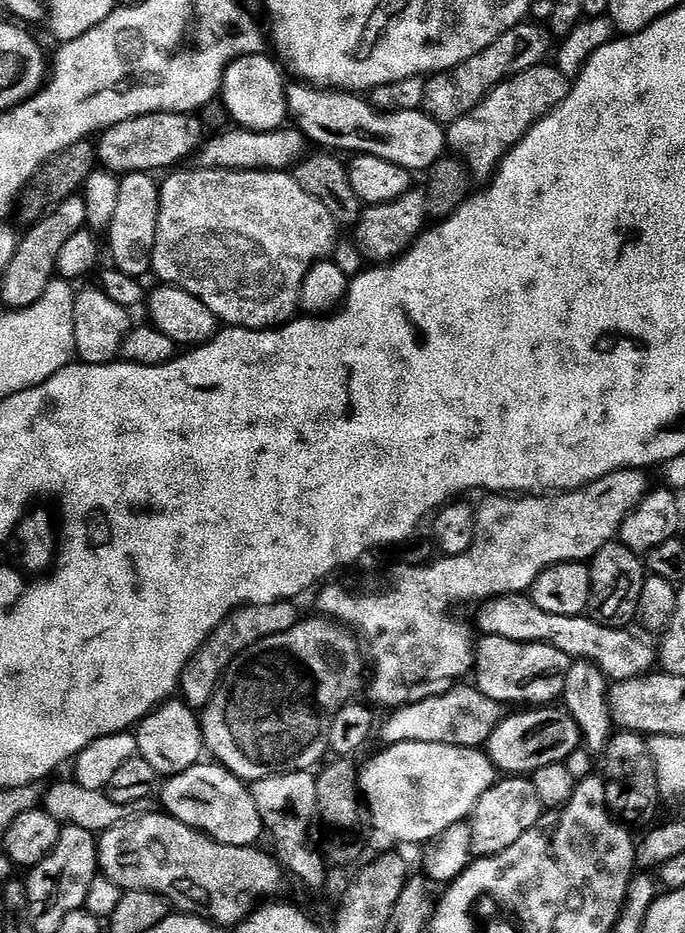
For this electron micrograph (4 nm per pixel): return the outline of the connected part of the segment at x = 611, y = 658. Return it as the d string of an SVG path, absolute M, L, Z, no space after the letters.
M528 594L497 596L494 600L483 601L479 608L475 627L480 627L484 636L510 638L523 644L549 644L562 650L562 654L571 656L573 661L590 661L612 682L649 675L658 664L657 649L651 648L646 641L639 640L634 633L628 632L632 630L609 628L587 615L546 614L546 610L538 610L538 606L534 606L532 597Z

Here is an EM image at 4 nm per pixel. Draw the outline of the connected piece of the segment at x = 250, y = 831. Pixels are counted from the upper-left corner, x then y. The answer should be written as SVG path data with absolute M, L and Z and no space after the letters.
M201 762L169 777L164 784L160 794L161 807L176 821L206 833L223 845L250 848L257 843L260 832L262 836L258 806L254 806L251 787L228 768L215 762Z

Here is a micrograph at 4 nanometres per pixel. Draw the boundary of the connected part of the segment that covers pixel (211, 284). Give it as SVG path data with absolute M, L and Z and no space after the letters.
M196 166L196 169L194 169L193 172L180 171L184 170L176 170L171 174L165 175L168 177L166 177L165 180L162 180L162 183L160 184L160 213L158 214L158 234L156 235L156 241L154 242L154 254L152 255L152 272L154 273L154 276L157 276L157 278L160 279L157 281L163 282L168 286L175 285L177 288L186 289L186 291L188 291L191 296L197 296L197 298L214 313L217 321L223 322L228 326L239 326L242 328L254 328L257 330L263 330L273 326L279 326L293 319L293 317L295 317L298 312L300 291L302 290L302 282L306 278L306 274L317 260L331 257L332 249L335 248L338 243L338 235L336 236L336 227L338 227L338 221L336 217L330 214L330 210L326 210L326 206L322 206L322 202L318 202L318 198L314 198L306 190L302 190L302 186L299 182L297 182L295 175L289 174L287 171L269 172L267 170L261 170L258 168L205 168L203 166Z

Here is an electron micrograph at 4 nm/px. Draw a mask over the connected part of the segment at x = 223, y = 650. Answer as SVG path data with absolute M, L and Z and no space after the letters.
M277 602L274 604L250 604L237 608L210 634L206 641L193 656L188 659L184 673L180 676L179 691L184 691L183 703L193 710L202 710L212 701L221 676L228 668L230 661L240 652L245 652L262 638L270 638L274 634L282 634L290 630L298 622L297 605L292 602Z

